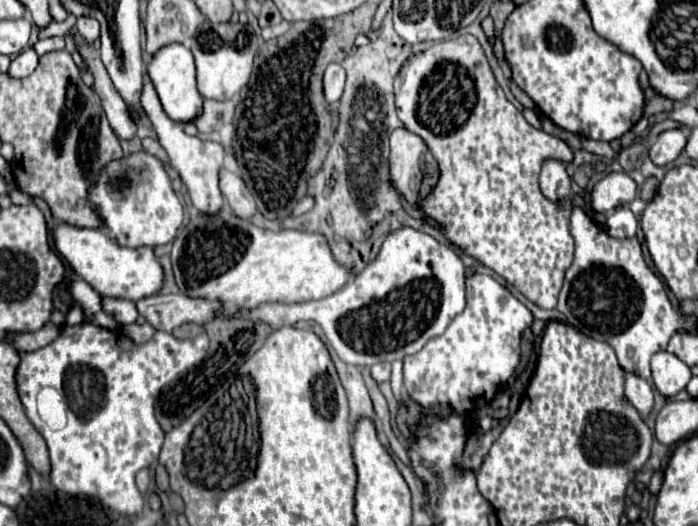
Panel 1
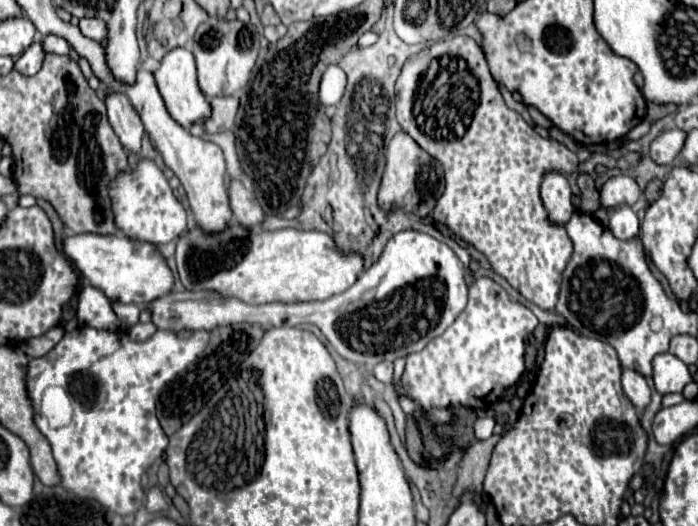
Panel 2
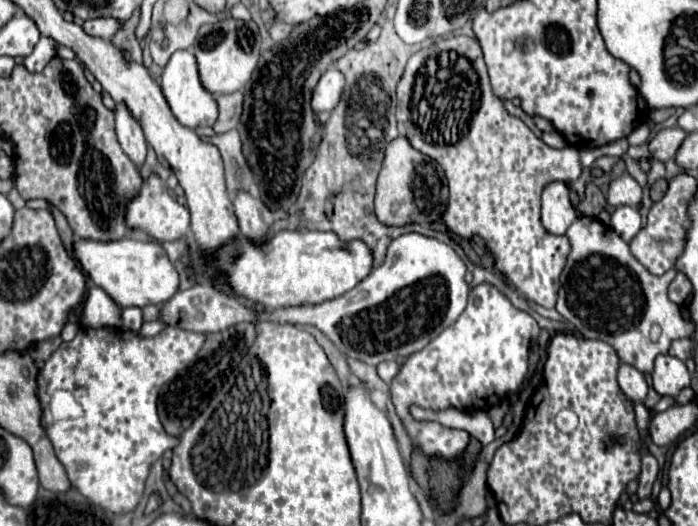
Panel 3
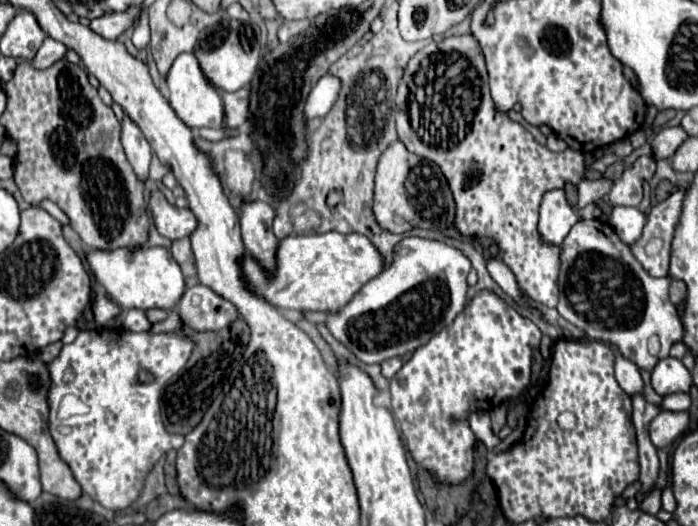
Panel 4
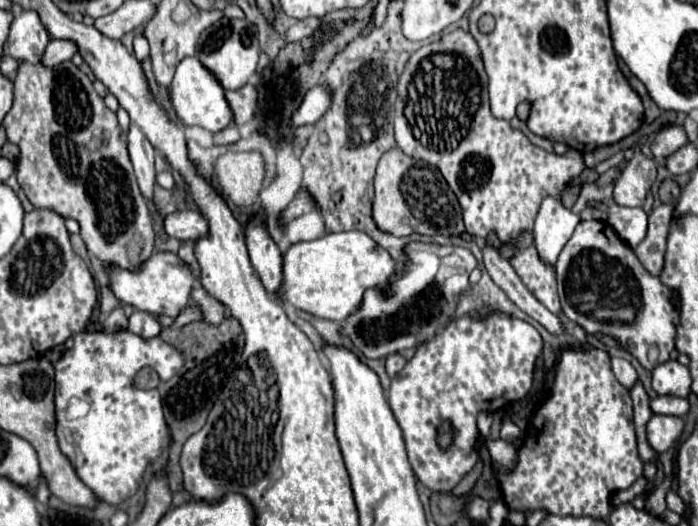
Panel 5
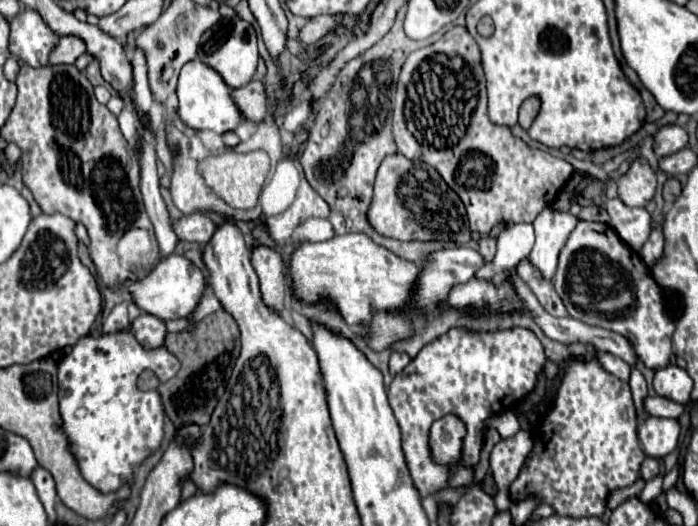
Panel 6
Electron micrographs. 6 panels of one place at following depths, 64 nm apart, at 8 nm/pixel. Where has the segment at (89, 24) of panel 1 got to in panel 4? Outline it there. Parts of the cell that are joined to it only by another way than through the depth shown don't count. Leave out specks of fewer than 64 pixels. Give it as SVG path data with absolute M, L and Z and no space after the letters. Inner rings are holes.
M130 8L126 12L116 12L116 14L106 14L90 22L92 32L104 36L106 40L116 40L128 26L132 26L132 20L138 18L140 8Z

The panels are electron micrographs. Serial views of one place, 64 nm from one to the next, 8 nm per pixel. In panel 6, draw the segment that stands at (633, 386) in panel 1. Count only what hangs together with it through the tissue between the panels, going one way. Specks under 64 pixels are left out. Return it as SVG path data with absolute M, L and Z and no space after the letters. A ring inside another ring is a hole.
M598 352L598 360L600 360L600 364L602 364L610 374L614 374L618 380L624 380L624 382L630 380L632 368L630 368L624 360L620 360L620 358L616 358L616 356L608 354L608 352Z

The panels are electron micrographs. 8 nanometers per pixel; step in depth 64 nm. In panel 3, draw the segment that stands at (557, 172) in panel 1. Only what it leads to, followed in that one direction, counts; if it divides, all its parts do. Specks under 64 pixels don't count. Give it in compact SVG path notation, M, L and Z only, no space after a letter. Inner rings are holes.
M550 182L542 190L542 224L552 234L564 234L578 218L568 196L566 182Z

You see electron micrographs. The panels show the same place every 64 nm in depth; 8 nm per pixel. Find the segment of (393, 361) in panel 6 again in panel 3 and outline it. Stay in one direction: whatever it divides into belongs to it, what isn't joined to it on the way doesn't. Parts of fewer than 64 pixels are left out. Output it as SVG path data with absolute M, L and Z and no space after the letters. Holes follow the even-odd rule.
M380 362L380 364L376 366L376 370L378 370L378 376L380 376L386 384L390 384L392 378L396 376L396 372L398 372L398 364L396 364L396 362Z

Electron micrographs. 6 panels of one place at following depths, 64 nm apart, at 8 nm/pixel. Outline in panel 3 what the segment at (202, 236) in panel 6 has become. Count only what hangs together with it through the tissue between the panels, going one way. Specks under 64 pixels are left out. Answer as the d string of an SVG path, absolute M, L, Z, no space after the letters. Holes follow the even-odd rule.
M150 174L142 180L140 192L126 206L126 224L128 228L140 230L158 242L170 242L186 234L186 228L190 226L190 212L168 194L168 188L158 174Z

